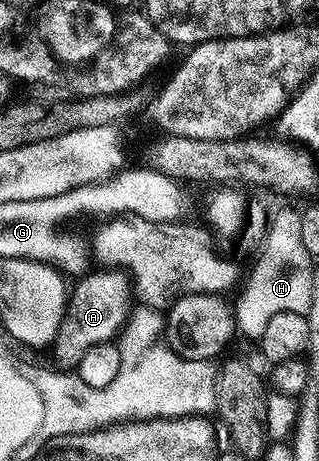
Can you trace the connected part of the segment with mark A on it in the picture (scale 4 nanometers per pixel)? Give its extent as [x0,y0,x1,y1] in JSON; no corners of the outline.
[52,269,132,368]

